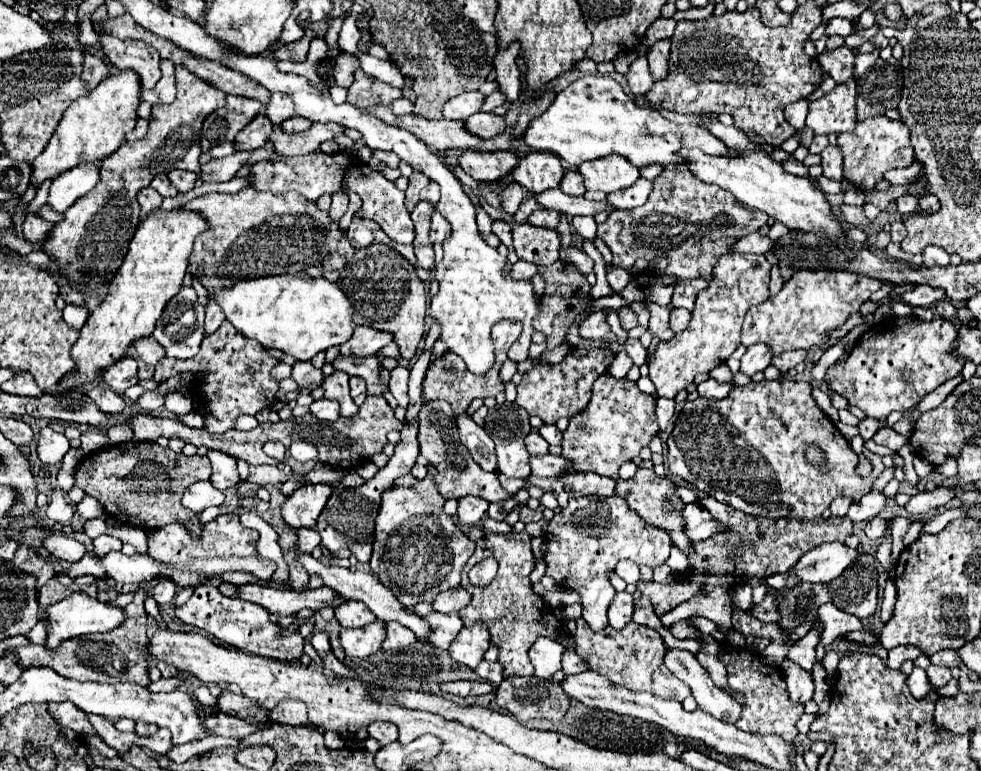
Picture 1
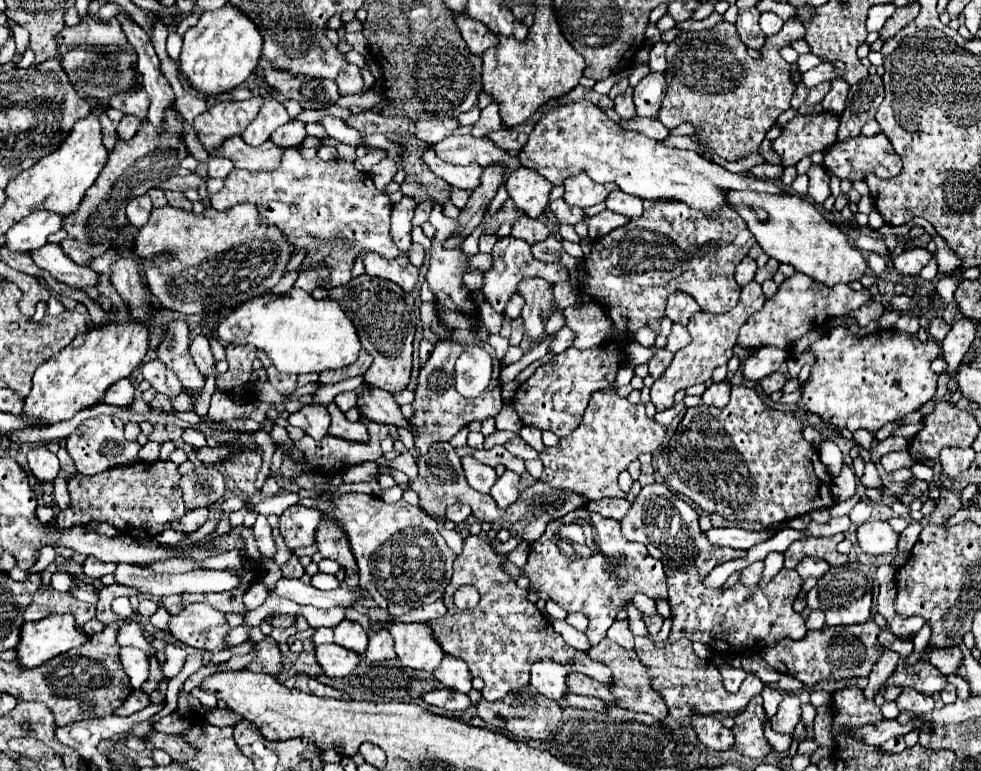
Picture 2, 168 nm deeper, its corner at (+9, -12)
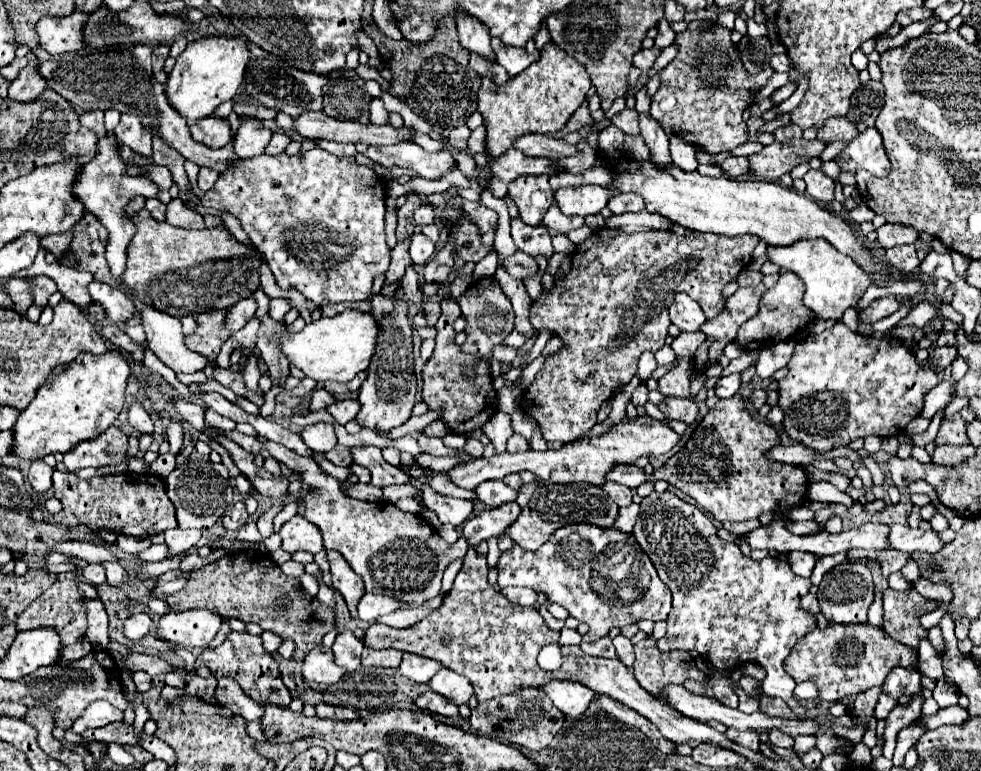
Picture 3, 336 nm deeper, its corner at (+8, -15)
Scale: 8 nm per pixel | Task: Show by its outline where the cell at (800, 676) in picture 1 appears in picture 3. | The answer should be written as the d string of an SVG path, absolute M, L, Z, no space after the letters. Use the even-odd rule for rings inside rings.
M769 732L769 740L781 748L793 748L793 738L783 732Z

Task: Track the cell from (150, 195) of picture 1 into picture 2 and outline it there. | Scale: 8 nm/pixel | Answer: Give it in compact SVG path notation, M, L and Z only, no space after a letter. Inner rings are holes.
M142 195L134 201L130 201L130 205L126 207L126 215L128 215L128 221L134 225L134 227L142 227L148 223L150 219L150 213L152 213L152 201L148 195Z

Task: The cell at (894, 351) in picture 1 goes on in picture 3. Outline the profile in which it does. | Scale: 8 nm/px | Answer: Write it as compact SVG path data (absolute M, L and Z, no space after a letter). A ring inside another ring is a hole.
M843 322L821 334L809 334L795 346L793 358L787 364L789 374L779 384L779 406L783 410L783 430L787 436L817 454L847 446L869 434L887 438L897 436L923 410L925 394L937 386L937 374L927 366L921 368L913 352L895 338L873 338L851 332Z

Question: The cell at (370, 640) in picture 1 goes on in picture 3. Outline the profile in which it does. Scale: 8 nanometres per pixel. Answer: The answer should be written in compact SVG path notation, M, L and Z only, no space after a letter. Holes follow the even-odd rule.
M319 646L313 648L305 660L303 660L303 678L307 682L319 682L319 684L335 684L343 678L343 668L333 664L333 652L331 648Z

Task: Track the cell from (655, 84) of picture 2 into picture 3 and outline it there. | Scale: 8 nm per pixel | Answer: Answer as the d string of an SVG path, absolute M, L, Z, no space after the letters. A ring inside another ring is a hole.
M641 116L641 138L649 146L649 152L651 152L649 160L657 168L667 168L667 164L669 166L673 164L669 154L669 138L663 132L661 124L657 120L651 120L651 116Z

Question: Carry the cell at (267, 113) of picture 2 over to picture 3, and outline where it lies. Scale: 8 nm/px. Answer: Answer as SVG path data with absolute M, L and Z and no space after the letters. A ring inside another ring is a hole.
M245 120L239 126L239 132L233 142L233 150L241 160L253 158L263 154L269 140L271 140L271 130L263 128L257 120Z

